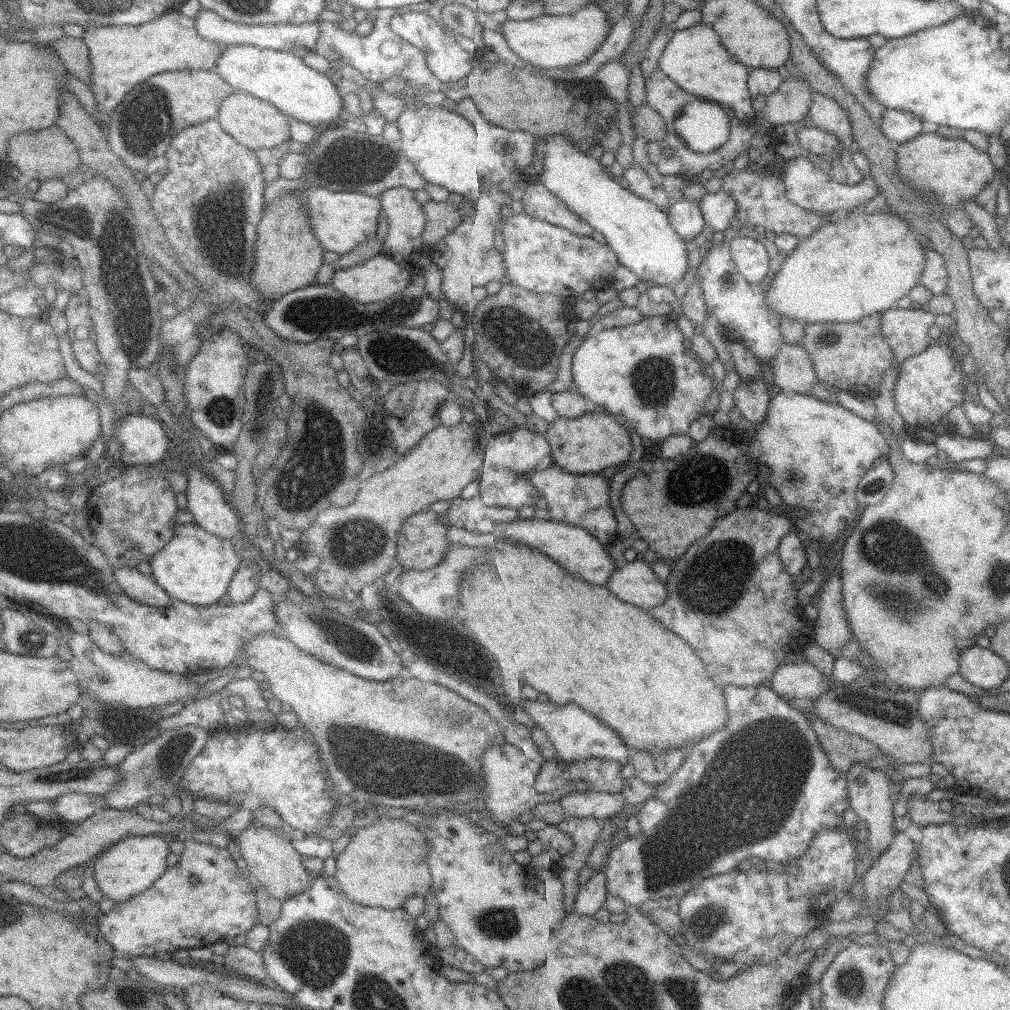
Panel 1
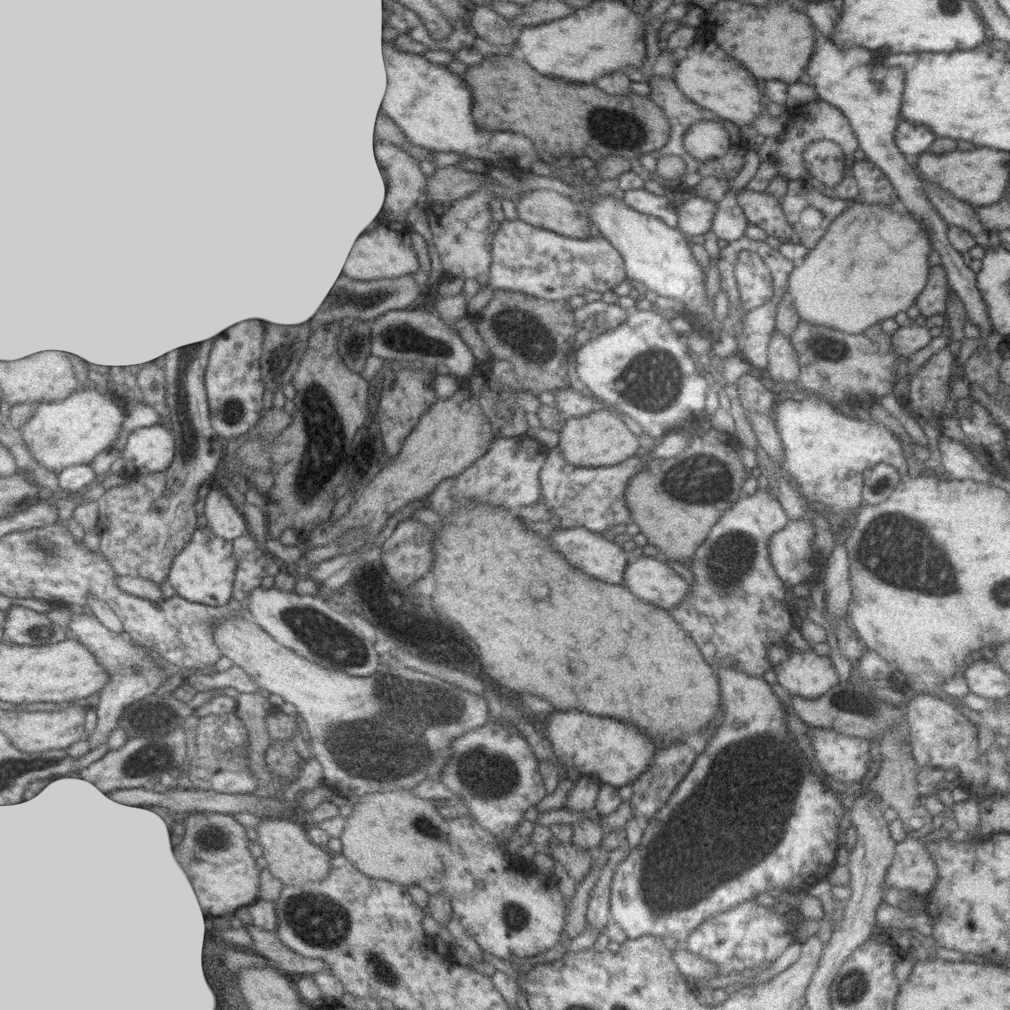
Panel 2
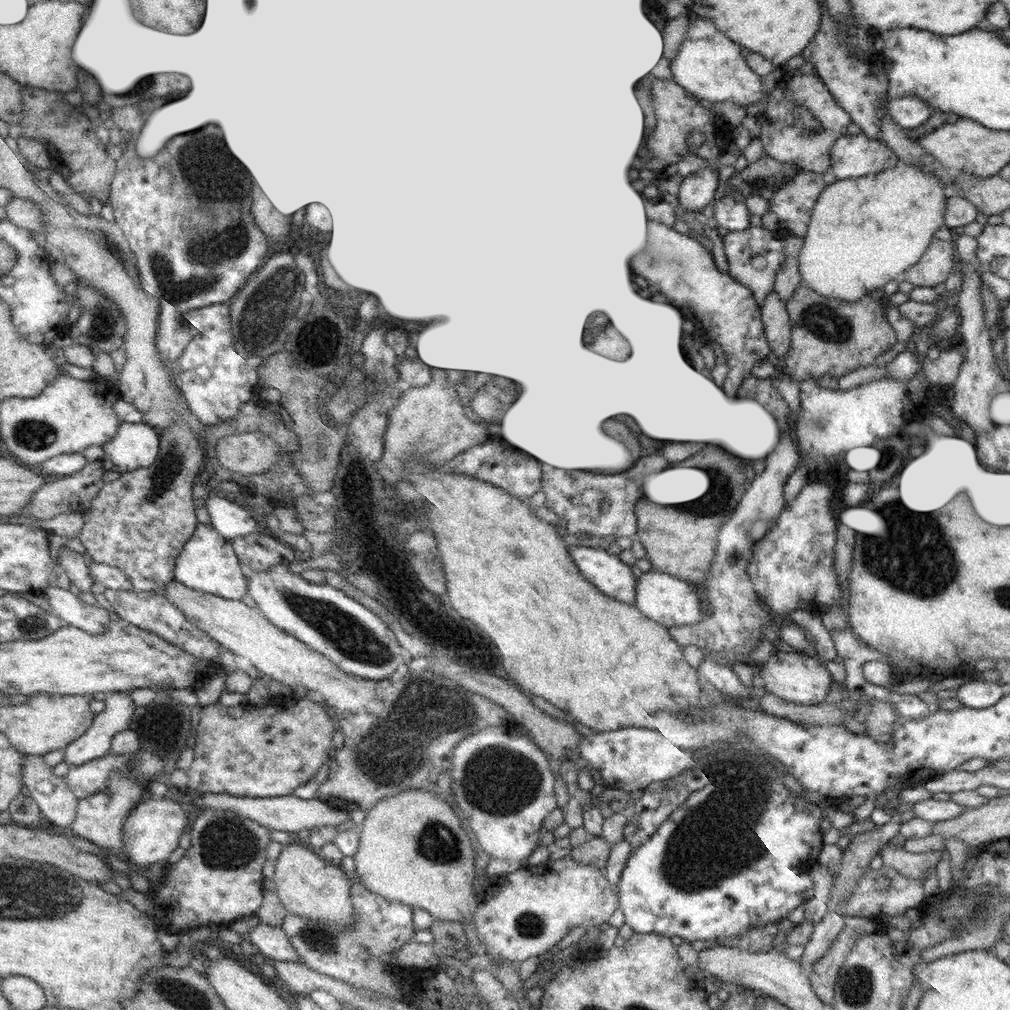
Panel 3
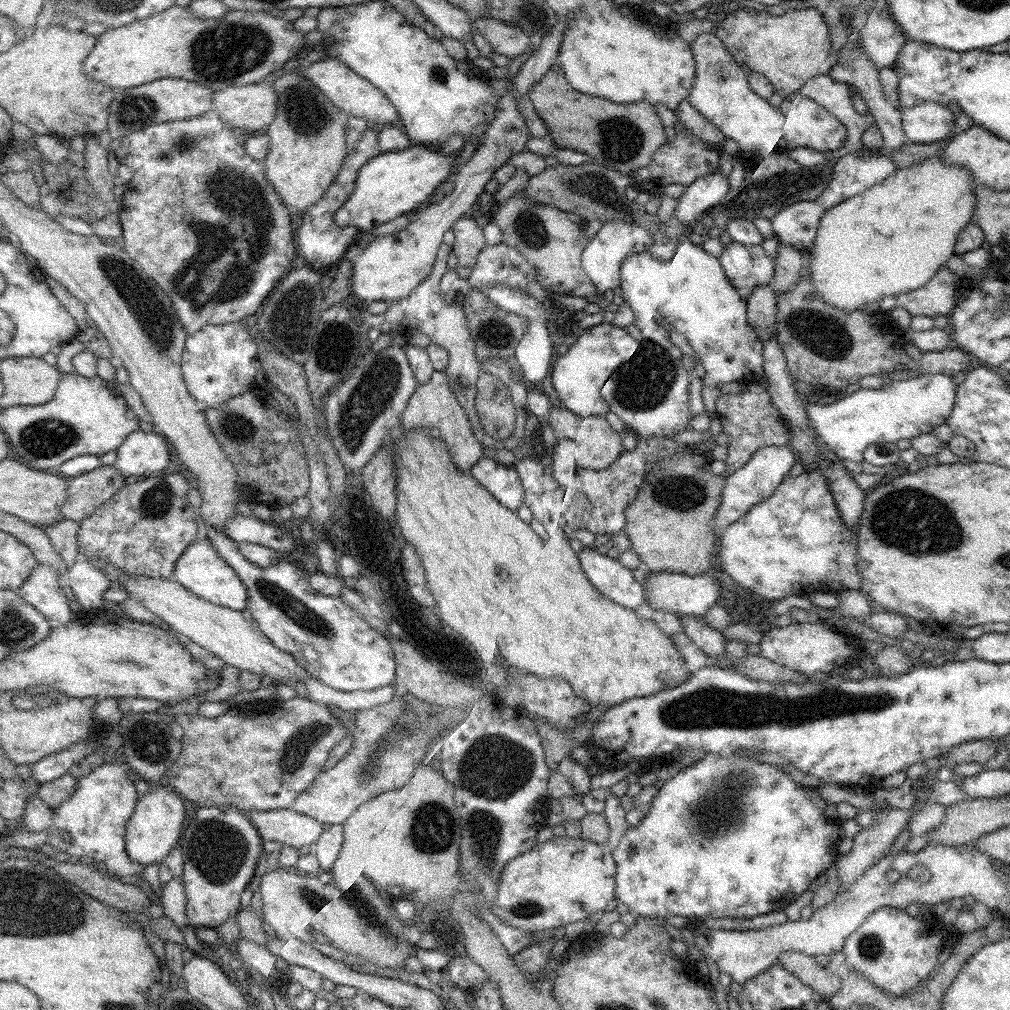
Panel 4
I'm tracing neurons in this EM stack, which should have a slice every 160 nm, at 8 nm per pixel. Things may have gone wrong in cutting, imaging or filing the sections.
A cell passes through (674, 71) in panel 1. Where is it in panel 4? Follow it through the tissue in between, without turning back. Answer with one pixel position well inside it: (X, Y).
(720, 93)

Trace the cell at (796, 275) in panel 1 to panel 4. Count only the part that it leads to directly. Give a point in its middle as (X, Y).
(891, 239)

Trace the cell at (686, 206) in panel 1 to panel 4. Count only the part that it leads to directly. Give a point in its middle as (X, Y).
(706, 191)

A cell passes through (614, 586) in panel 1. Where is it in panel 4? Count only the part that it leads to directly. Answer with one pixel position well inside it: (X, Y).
(682, 595)

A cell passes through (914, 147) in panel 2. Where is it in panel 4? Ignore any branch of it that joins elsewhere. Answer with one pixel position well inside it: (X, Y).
(928, 123)

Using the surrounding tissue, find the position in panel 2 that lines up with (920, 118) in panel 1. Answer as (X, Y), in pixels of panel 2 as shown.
(923, 136)

